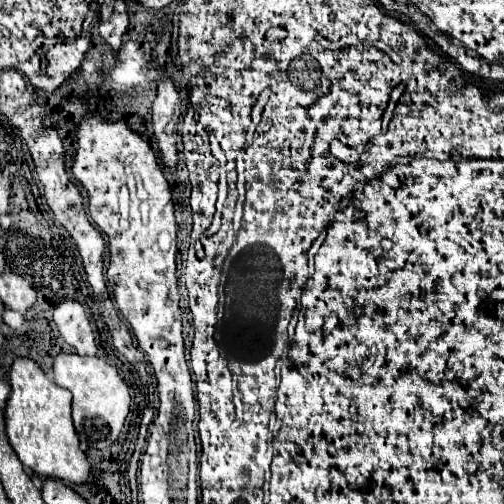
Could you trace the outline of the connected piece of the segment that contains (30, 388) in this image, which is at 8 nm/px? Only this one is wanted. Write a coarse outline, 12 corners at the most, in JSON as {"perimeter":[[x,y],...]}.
{"perimeter":[[31,358],[9,374],[7,436],[35,474],[85,484],[71,392]]}

